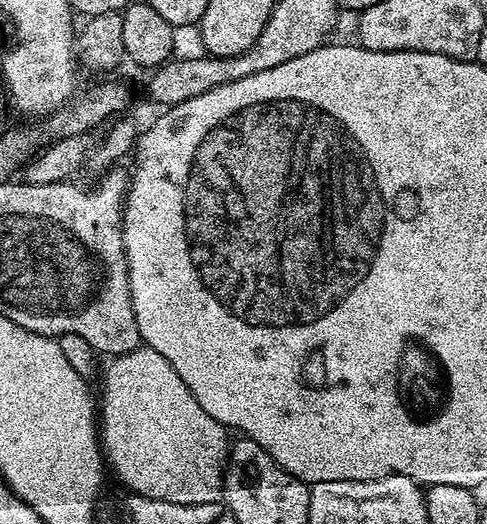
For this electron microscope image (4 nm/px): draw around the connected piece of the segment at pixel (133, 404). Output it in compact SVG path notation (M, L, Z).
M140 346L124 356L114 357L110 363L103 376L103 410L101 406L101 448L110 471L112 468L120 482L131 488L127 490L137 496L178 504L218 501L228 460L228 429L201 410L189 386L181 382L177 370L157 350Z

